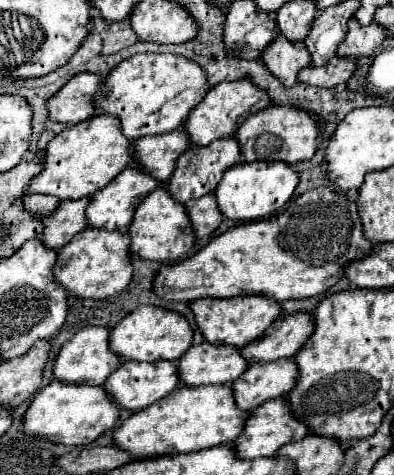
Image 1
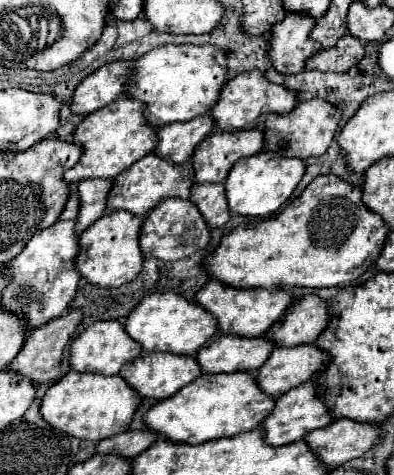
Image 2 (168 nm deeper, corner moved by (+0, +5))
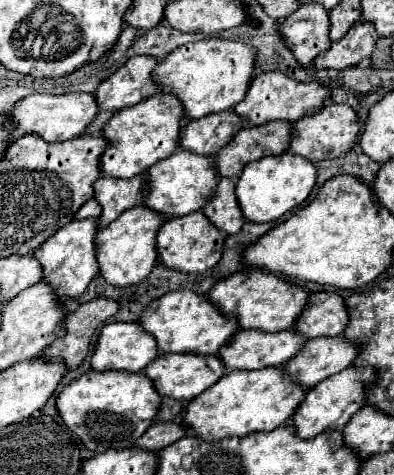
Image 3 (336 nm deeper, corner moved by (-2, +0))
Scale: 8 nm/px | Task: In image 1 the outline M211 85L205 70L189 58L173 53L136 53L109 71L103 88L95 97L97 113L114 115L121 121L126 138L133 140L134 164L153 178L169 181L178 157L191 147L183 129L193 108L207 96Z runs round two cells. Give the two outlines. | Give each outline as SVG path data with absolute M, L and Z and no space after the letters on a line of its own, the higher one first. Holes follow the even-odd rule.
M136 53L135 56L122 60L117 66L109 71L103 81L103 88L95 97L97 113L114 115L121 121L121 130L129 140L139 140L148 135L160 135L183 129L193 108L198 106L202 99L207 96L211 85L205 70L189 58L173 53Z
M185 129L144 136L133 141L134 164L145 169L153 178L167 182L176 168L178 157L191 146Z

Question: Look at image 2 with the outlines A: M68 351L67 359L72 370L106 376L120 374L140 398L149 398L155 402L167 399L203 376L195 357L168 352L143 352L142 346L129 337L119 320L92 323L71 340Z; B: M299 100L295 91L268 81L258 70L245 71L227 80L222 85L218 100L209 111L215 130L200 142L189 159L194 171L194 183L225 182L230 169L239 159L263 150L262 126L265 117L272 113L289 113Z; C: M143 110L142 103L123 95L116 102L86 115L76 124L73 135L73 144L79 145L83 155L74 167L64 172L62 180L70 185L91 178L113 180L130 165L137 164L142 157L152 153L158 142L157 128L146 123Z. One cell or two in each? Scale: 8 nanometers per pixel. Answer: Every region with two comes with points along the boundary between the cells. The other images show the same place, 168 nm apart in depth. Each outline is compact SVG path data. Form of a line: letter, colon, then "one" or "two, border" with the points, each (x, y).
A: two, border (143, 353), (126, 362), (119, 369), (119, 373)
B: two, border (261, 129), (253, 127), (232, 131), (214, 131)
C: one

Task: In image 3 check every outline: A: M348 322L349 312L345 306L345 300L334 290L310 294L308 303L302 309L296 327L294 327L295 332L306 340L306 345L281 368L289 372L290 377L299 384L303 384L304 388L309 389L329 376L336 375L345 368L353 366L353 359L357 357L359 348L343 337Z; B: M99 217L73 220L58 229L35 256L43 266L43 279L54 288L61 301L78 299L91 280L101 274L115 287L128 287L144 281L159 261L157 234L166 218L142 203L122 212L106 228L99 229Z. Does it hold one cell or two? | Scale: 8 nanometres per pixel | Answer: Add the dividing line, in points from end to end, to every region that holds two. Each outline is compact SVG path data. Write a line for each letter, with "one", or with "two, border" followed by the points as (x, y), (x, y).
A: two, border (342, 335), (323, 335), (306, 340)
B: two, border (99, 229), (94, 239), (99, 273)

